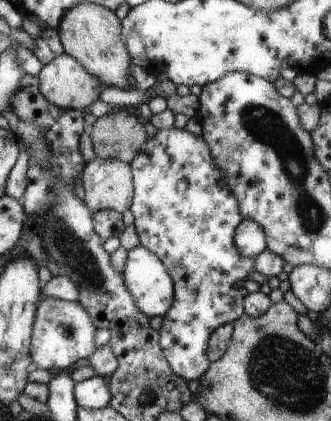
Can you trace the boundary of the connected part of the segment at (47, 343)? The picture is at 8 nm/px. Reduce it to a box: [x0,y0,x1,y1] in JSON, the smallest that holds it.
[31,297,97,373]

